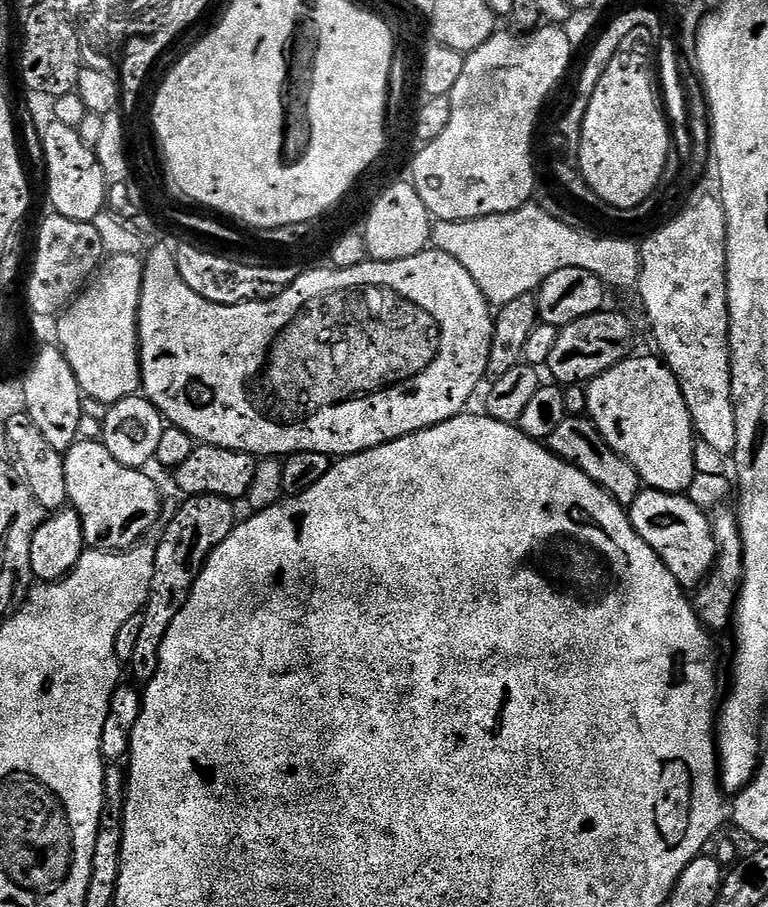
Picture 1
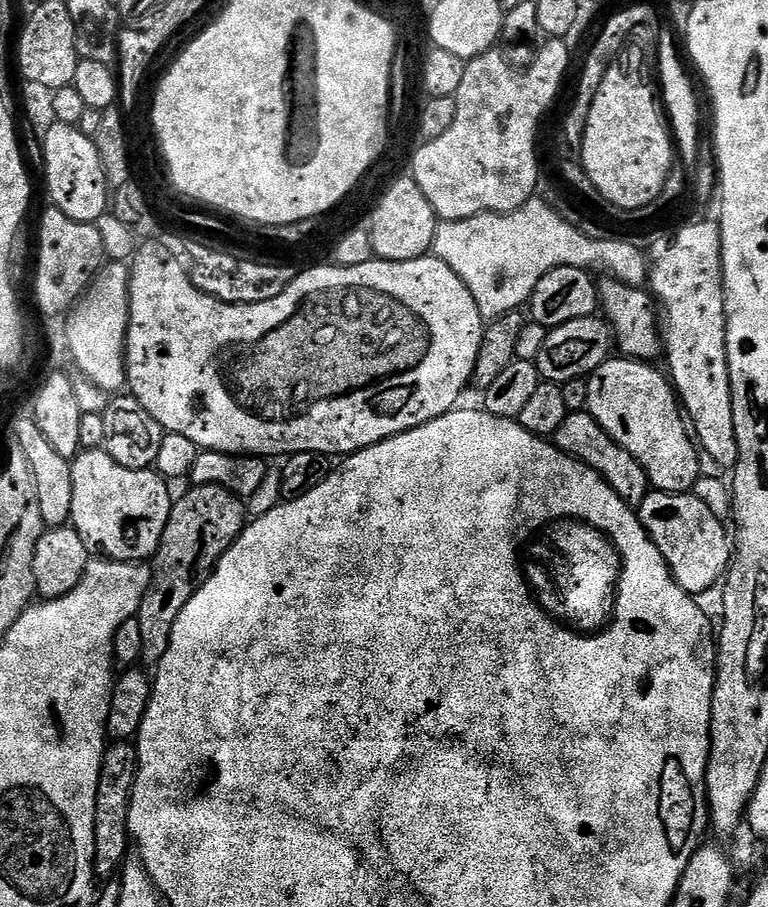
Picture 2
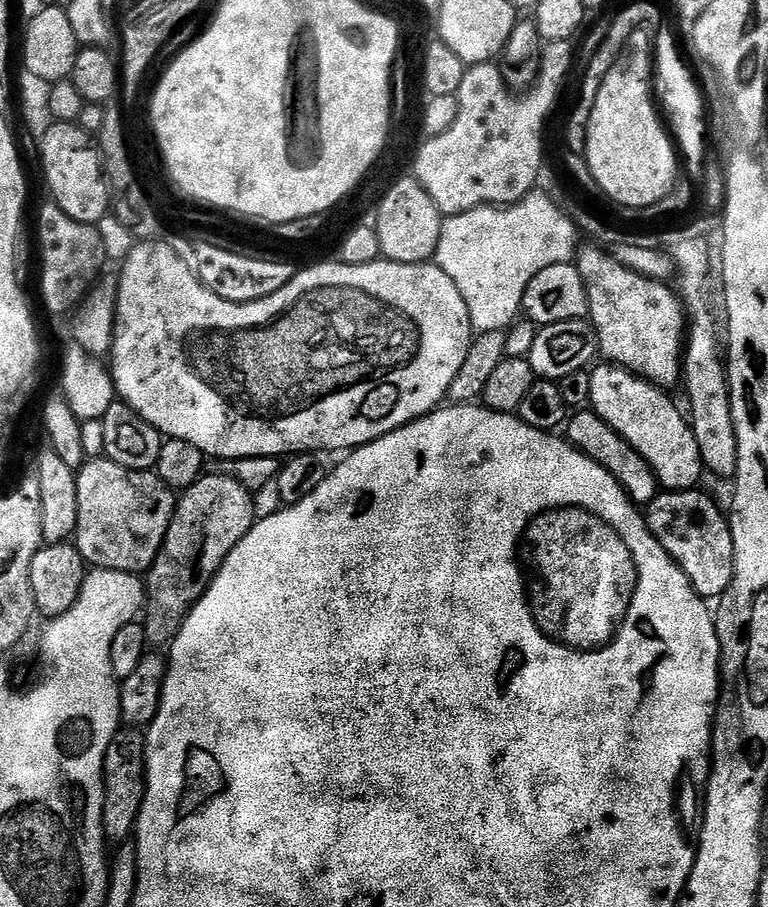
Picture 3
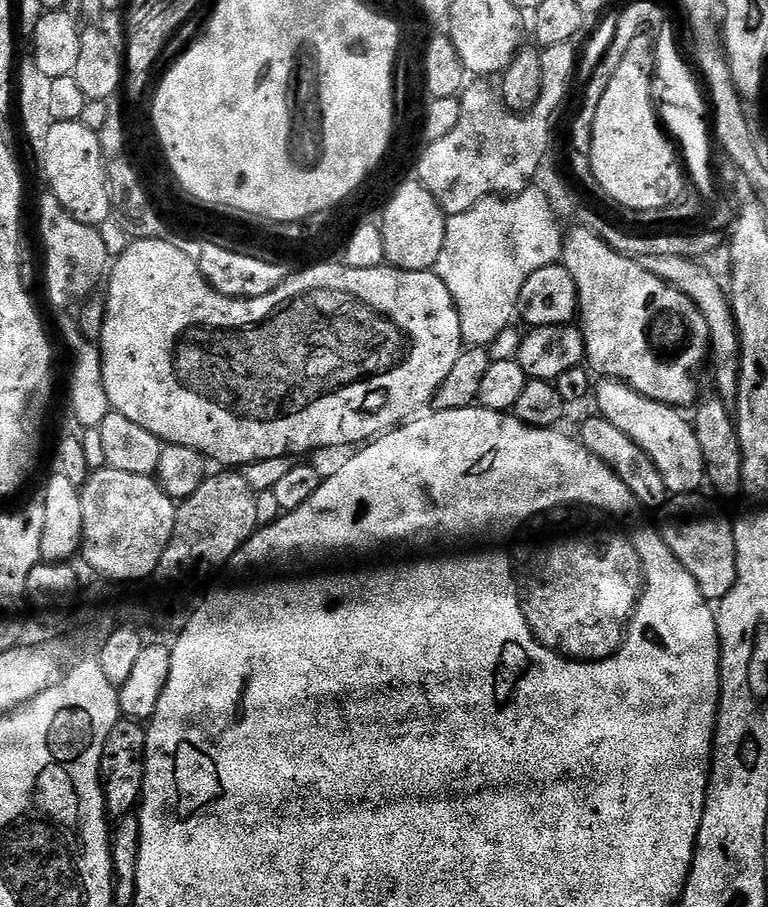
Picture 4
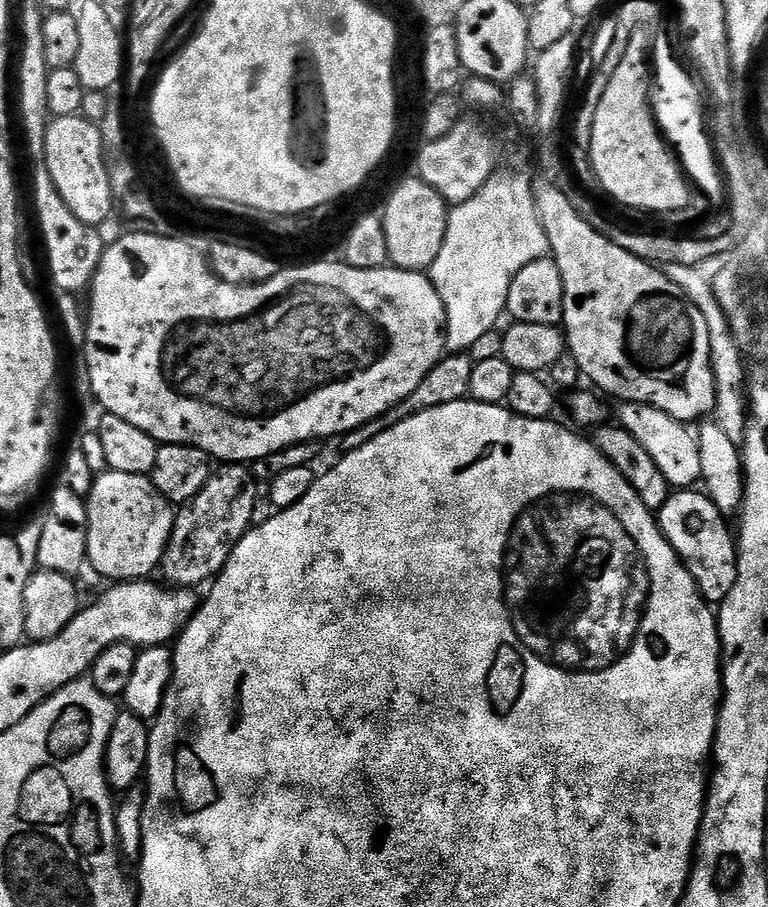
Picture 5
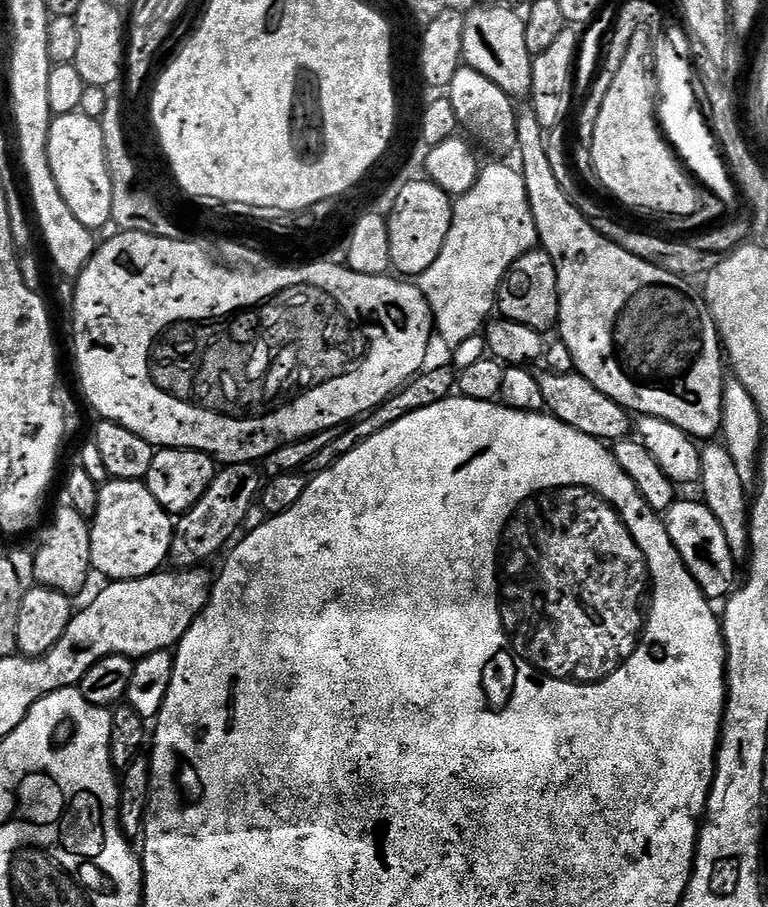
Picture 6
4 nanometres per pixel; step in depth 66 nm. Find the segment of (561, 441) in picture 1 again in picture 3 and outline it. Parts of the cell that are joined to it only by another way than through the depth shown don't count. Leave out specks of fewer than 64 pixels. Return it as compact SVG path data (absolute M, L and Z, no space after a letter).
M573 411L566 421L567 428L568 443L574 445L579 452L586 454L594 462L598 462L598 466L606 469L619 482L622 490L626 490L626 494L634 503L638 506L651 504L653 498L661 491L661 487L650 462L646 462L646 458L642 458L642 454L638 454L638 450L634 450L630 442L623 440L597 412Z

